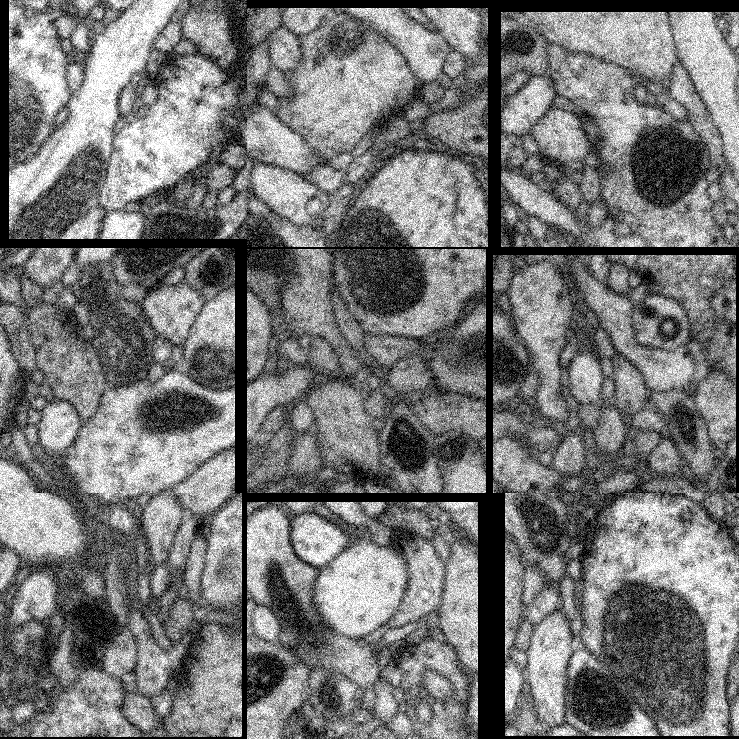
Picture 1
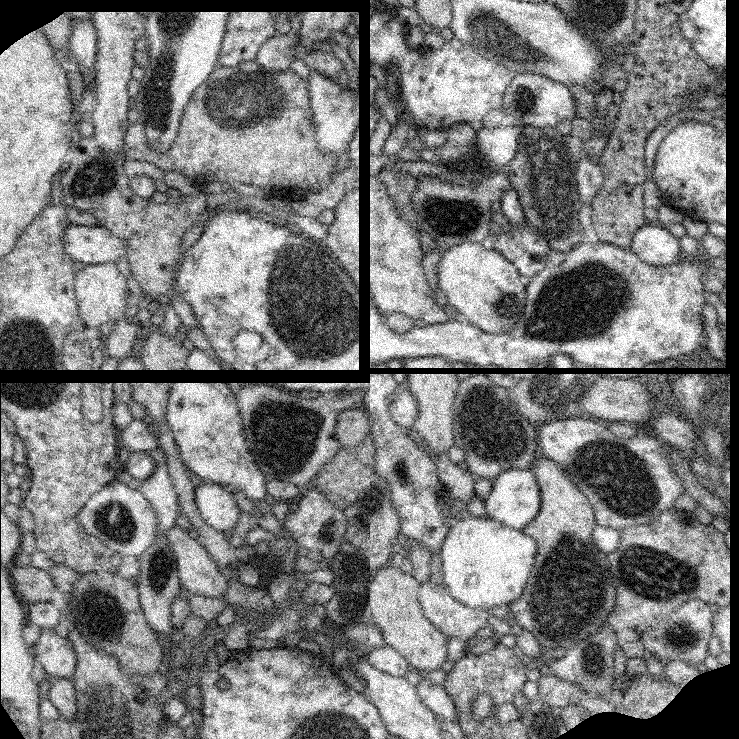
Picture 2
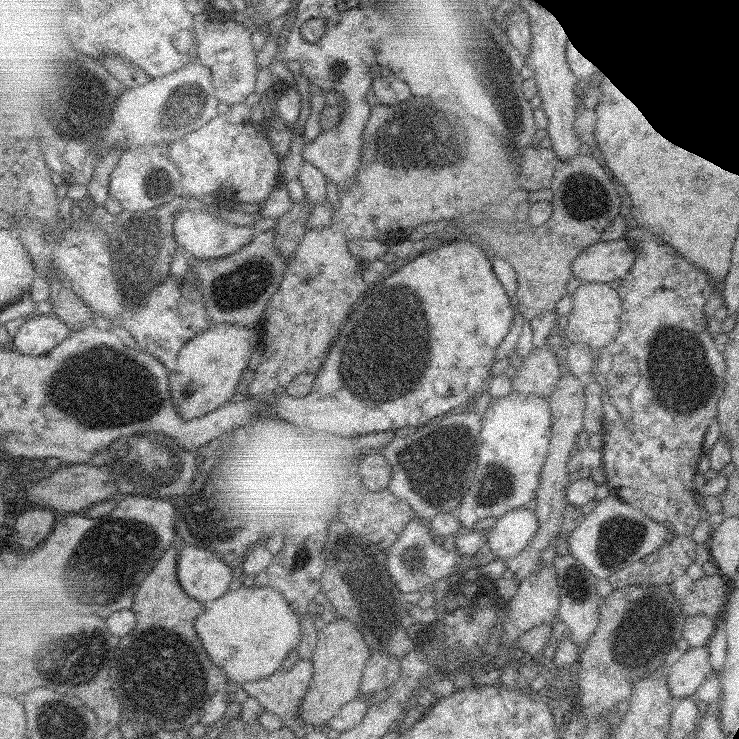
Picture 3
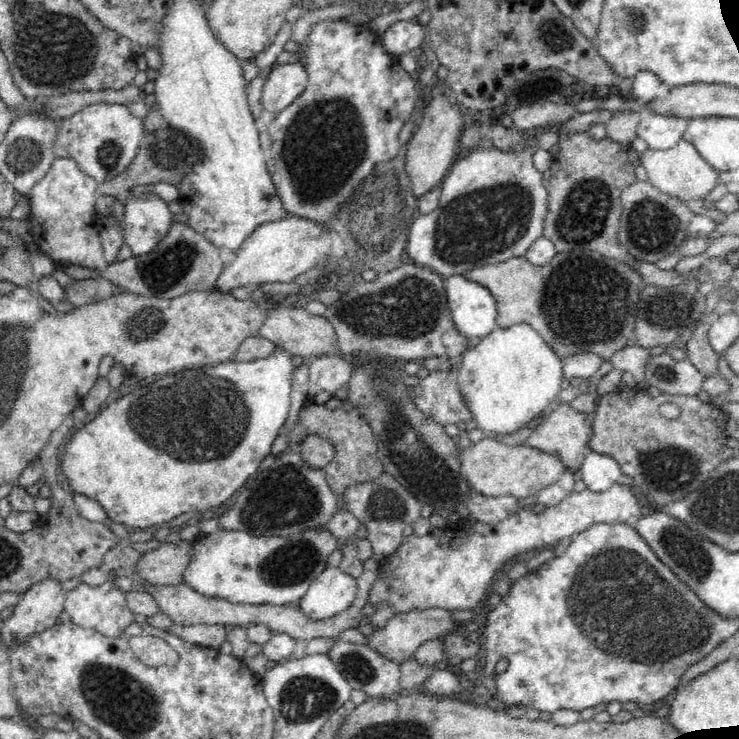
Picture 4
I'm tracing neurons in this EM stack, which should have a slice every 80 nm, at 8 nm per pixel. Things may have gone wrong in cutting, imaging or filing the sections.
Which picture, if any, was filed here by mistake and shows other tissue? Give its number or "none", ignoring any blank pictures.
none

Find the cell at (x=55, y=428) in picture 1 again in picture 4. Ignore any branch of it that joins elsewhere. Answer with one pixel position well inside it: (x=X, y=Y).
(x=282, y=85)

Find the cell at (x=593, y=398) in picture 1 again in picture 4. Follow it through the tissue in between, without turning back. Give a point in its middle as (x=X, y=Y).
(x=333, y=591)

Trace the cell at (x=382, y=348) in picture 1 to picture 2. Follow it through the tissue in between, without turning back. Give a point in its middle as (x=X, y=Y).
(x=290, y=437)

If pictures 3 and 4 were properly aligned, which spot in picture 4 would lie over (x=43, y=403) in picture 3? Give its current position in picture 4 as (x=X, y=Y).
(x=353, y=107)

